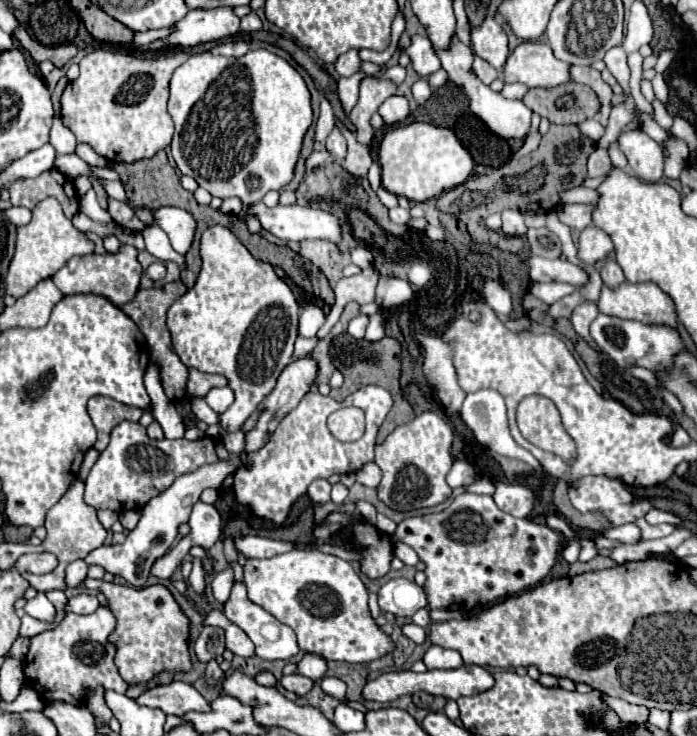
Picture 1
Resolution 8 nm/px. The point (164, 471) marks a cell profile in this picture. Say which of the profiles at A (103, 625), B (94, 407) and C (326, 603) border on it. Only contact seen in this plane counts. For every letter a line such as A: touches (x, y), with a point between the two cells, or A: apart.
A: apart
B: touches (114, 428)
C: apart

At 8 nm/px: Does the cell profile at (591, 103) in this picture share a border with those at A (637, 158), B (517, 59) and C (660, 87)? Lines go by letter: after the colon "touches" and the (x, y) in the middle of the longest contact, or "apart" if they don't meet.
A: apart
B: touches (550, 86)
C: apart

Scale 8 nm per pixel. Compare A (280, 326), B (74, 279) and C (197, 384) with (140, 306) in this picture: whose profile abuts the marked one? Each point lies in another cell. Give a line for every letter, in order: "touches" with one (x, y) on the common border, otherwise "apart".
A: touches (170, 332)
B: touches (131, 299)
C: touches (187, 383)

